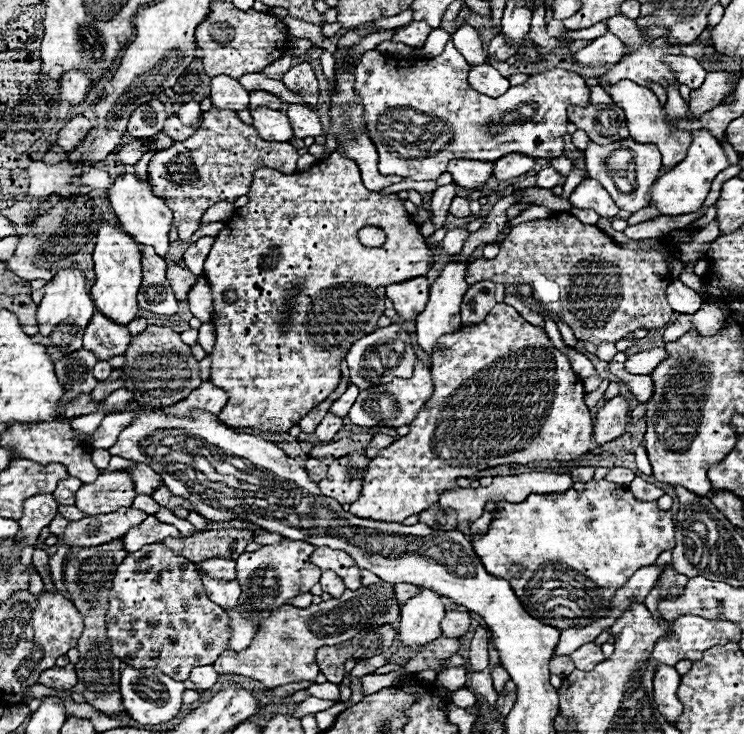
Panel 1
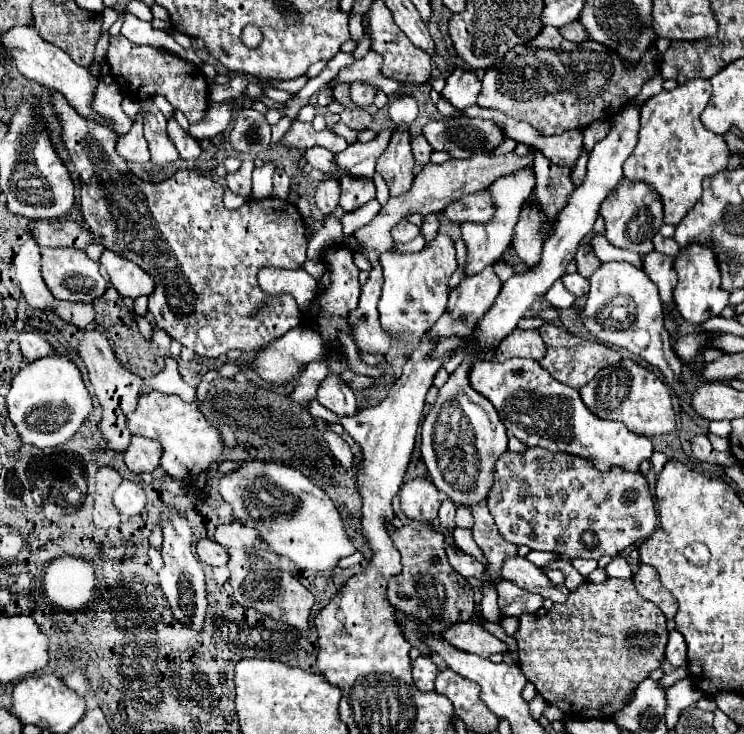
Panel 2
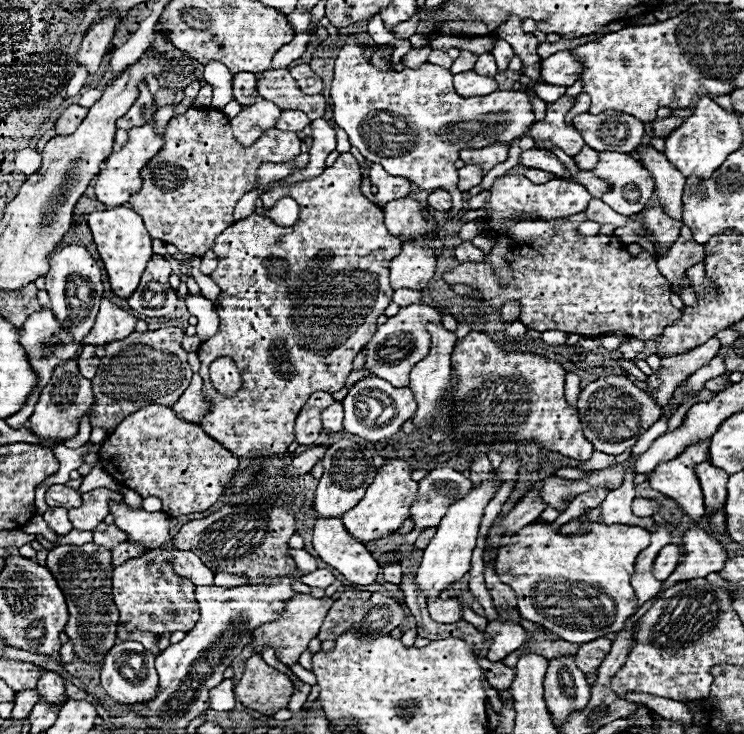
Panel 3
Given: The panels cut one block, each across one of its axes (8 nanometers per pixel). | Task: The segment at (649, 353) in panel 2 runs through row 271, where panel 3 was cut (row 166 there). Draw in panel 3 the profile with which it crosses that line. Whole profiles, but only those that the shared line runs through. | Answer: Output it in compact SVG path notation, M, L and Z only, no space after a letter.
M600 152L600 162L596 164L594 172L598 172L598 176L602 176L604 180L608 180L610 188L608 192L602 196L602 202L608 204L612 210L616 210L618 214L630 216L640 212L646 202L650 200L652 192L654 192L654 182L650 172L632 156L632 154L618 154L618 152Z

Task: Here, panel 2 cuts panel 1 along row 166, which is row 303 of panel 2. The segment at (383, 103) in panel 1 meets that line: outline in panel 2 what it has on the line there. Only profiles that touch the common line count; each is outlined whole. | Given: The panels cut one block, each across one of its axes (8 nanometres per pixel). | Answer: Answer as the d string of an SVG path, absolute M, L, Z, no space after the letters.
M438 234L428 248L414 254L402 254L398 250L384 252L380 256L380 264L384 268L384 286L380 296L380 320L382 326L390 332L390 338L394 338L400 348L404 350L404 356L410 356L416 344L420 344L422 336L436 324L436 320L446 312L446 300L448 300L448 280L458 268L454 242Z

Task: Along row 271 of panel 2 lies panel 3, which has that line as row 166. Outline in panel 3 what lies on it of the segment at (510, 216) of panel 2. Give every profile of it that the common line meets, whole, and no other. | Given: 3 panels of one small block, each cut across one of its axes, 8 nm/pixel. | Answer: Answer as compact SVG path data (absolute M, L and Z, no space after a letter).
M468 164L468 166L460 168L458 174L460 174L460 182L458 182L460 190L468 192L470 188L480 184L480 180L482 180L482 166L480 164Z

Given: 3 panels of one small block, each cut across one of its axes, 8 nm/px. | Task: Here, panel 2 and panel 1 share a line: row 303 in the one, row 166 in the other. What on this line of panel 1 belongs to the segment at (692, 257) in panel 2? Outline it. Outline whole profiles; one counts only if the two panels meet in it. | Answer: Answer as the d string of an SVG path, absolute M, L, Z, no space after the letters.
M692 130L692 144L688 148L688 154L682 162L678 162L672 170L668 170L664 176L660 176L652 190L650 190L650 202L658 206L660 214L690 214L696 212L706 194L710 192L710 184L716 178L718 172L728 168L728 156L722 150L722 144L718 138L712 136L710 130Z

